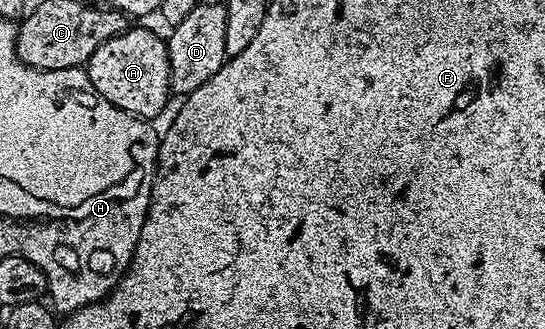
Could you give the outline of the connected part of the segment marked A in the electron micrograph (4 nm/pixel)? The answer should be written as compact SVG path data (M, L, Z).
M128 26L127 30L117 37L102 43L87 60L85 70L96 95L117 105L121 110L129 112L130 115L139 116L140 119L154 120L154 115L159 115L166 109L167 99L172 98L166 38L162 34L154 35L147 27Z

